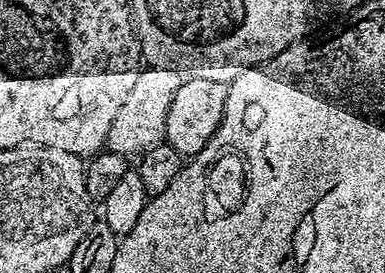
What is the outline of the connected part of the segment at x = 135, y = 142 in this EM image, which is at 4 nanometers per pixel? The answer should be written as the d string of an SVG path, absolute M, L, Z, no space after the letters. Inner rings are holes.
M155 66L139 70L138 79L132 88L132 93L128 95L128 100L124 100L124 105L120 107L120 112L116 112L116 120L112 120L112 128L108 128L105 149L127 156L133 156L133 154L141 156L152 148L163 145L166 141L168 110L172 108L172 100L175 99L176 92L183 81L183 75L177 70L171 70L169 66Z

